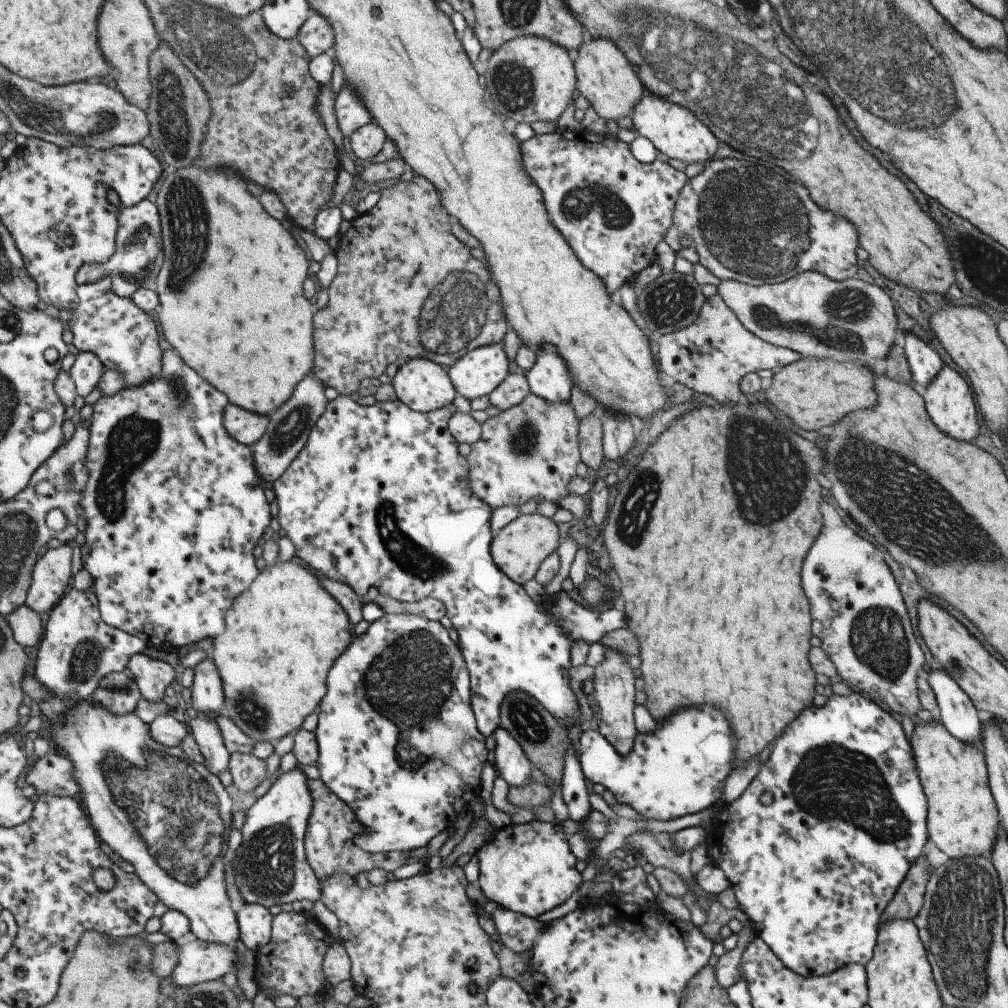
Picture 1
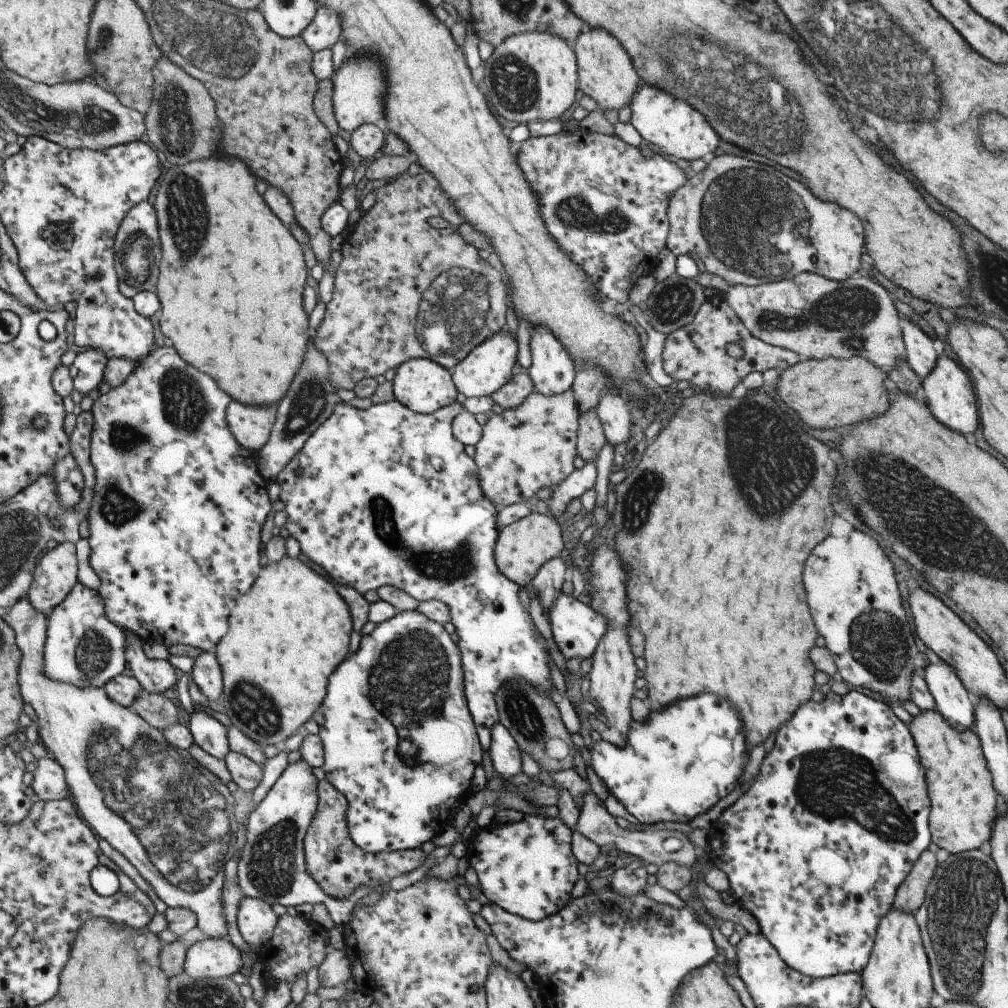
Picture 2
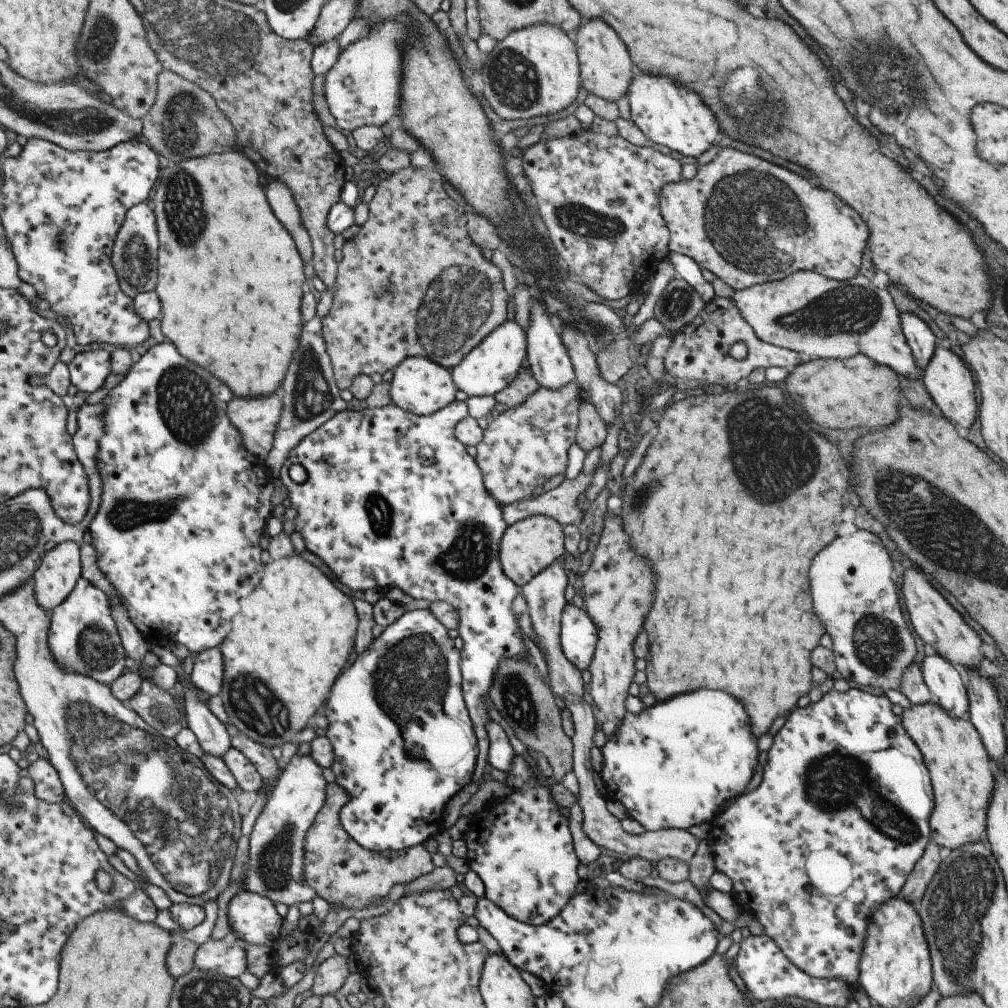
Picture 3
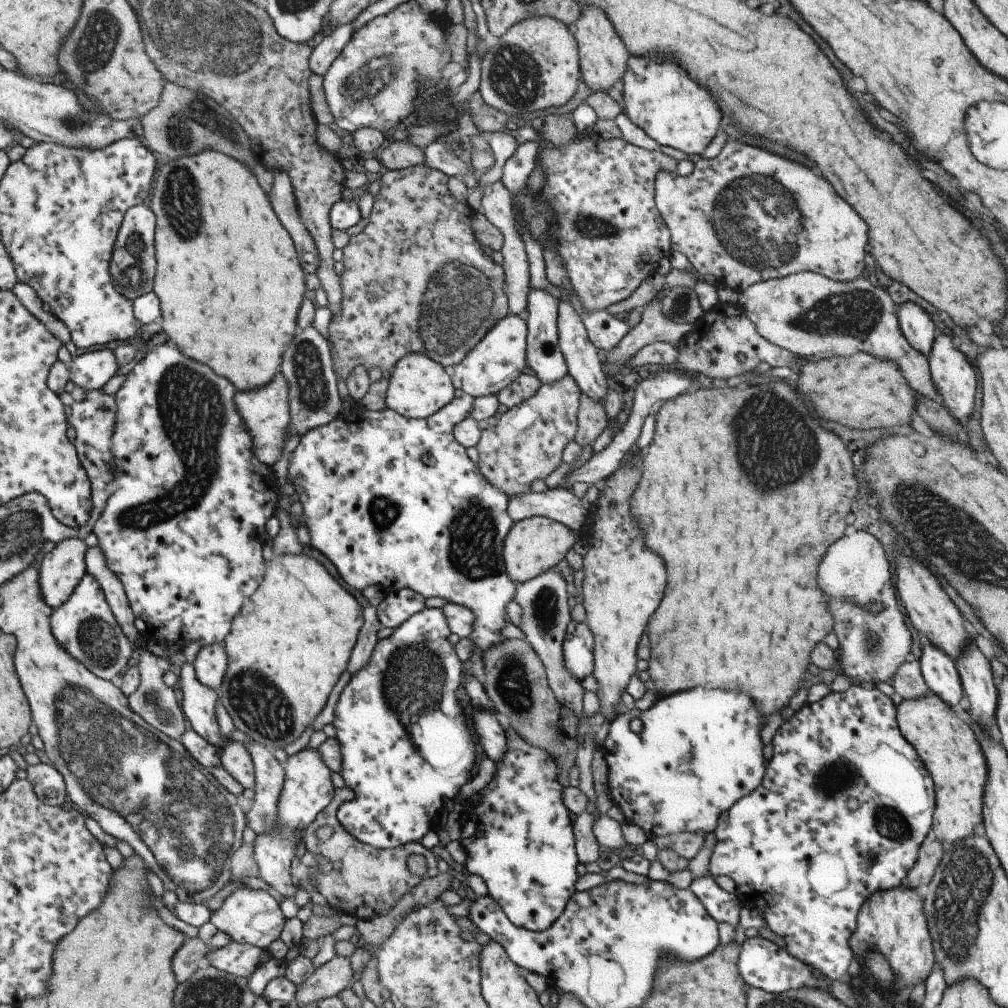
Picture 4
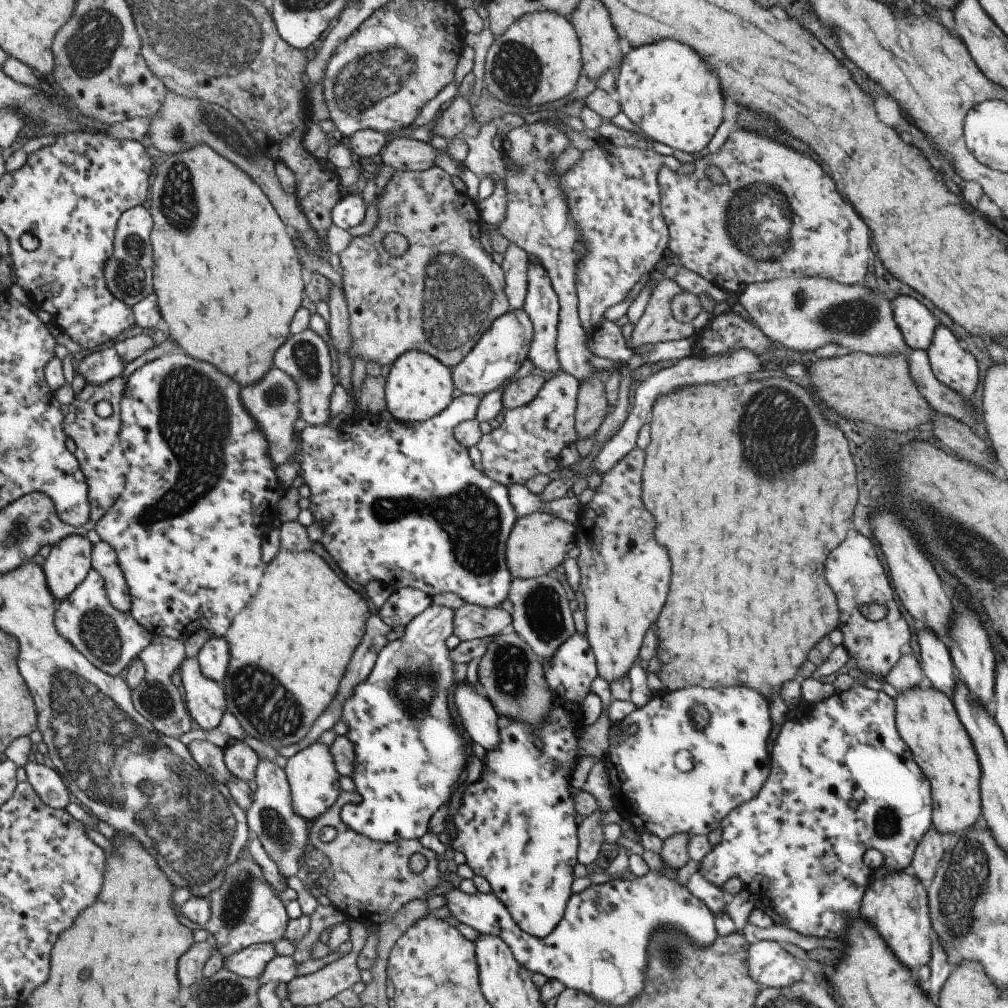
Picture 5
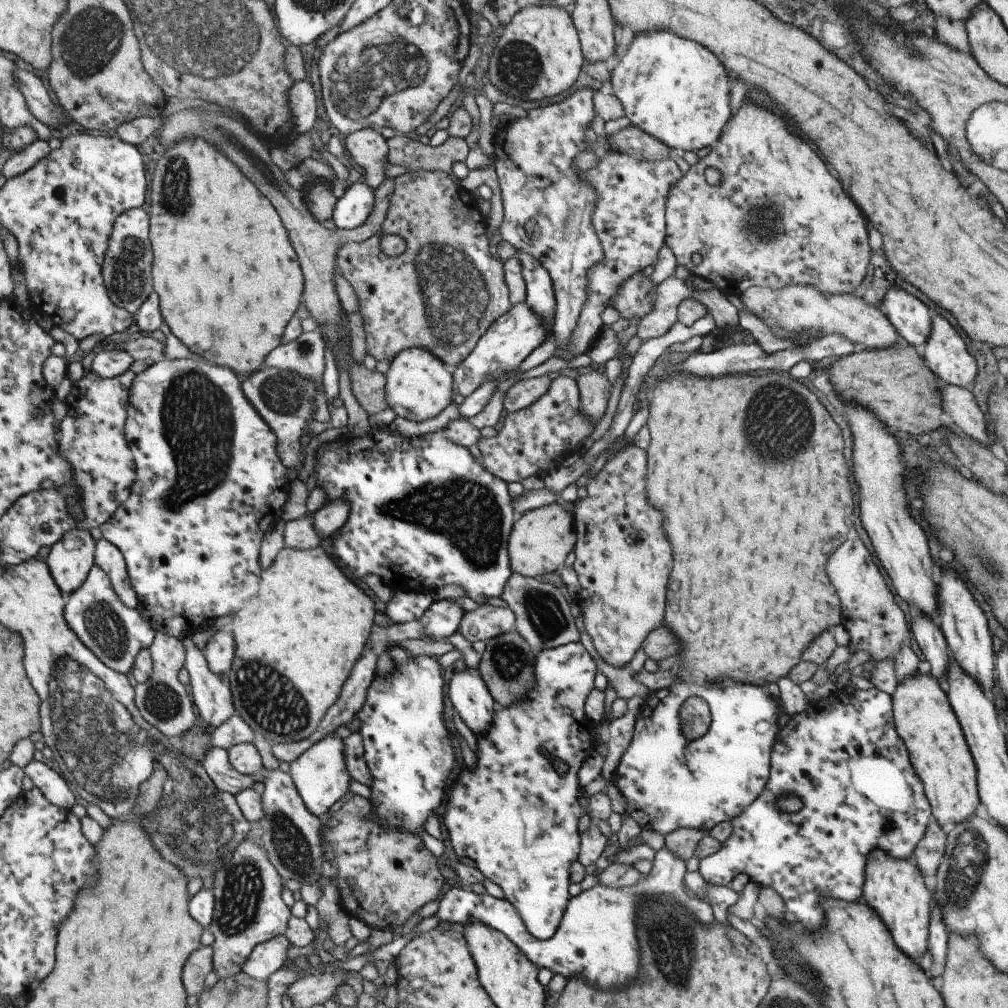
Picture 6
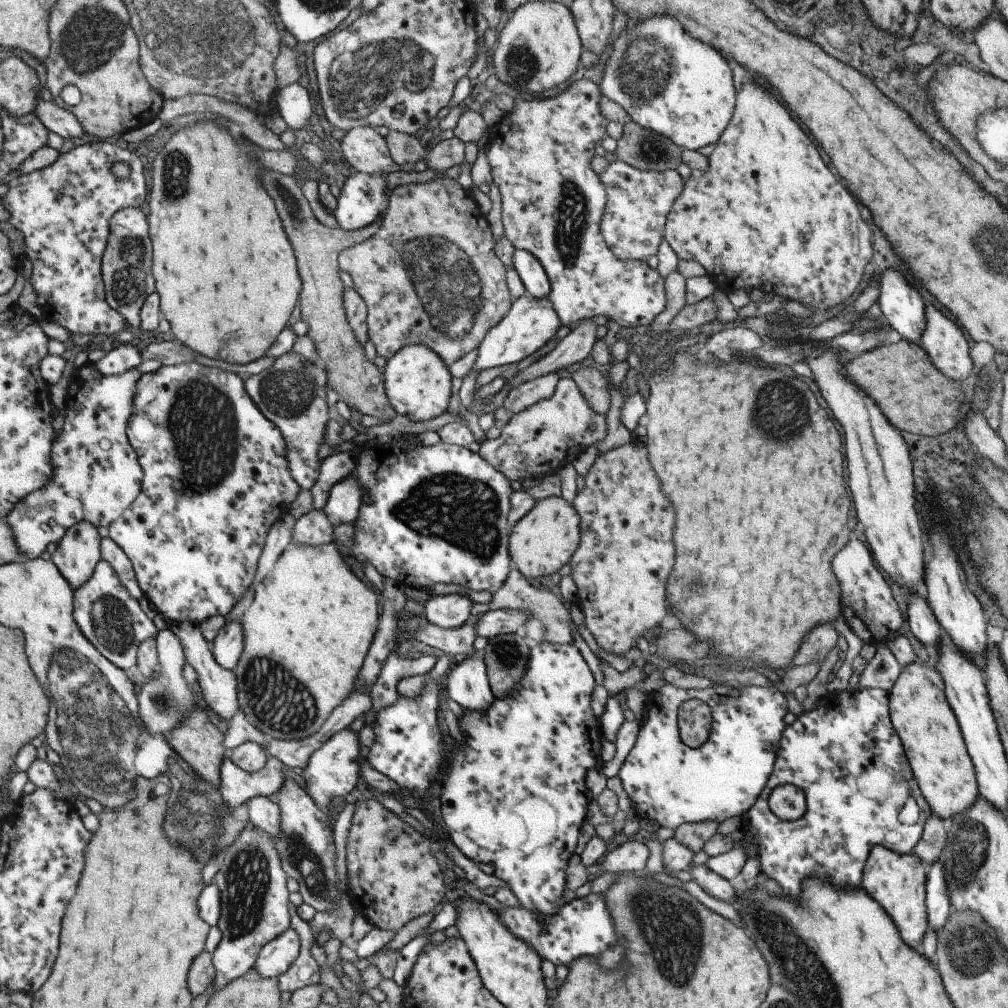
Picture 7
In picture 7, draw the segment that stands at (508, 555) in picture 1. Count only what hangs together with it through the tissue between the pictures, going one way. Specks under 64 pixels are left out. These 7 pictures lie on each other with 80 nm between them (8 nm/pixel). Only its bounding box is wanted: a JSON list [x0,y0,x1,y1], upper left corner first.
[510,495,581,578]

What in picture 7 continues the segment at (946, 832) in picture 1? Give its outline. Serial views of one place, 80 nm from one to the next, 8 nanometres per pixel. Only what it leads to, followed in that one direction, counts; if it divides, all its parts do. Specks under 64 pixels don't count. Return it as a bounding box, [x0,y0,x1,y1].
[887,662,978,820]

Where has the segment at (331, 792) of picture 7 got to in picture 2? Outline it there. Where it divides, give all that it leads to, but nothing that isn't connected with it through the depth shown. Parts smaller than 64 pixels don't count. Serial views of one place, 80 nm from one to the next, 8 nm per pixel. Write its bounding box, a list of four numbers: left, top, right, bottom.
[237,759,372,925]

